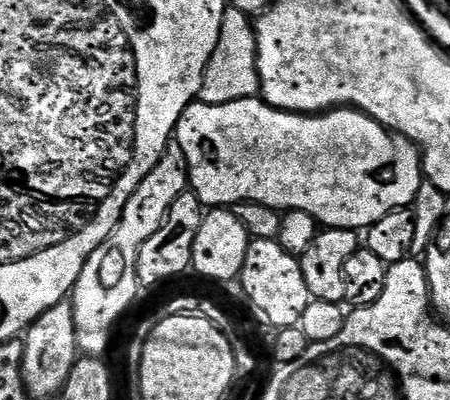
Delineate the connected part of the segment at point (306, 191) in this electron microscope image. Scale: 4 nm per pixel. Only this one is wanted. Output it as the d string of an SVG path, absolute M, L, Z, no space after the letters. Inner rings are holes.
M260 96L239 99L235 103L219 103L208 105L200 99L187 106L177 124L175 134L176 148L181 150L185 158L185 167L189 175L188 188L201 200L205 207L232 207L240 201L254 201L263 203L267 207L278 211L307 211L317 221L318 226L326 229L355 229L368 231L372 225L379 223L383 215L396 209L408 209L417 200L417 193L423 184L423 170L421 168L421 150L407 138L394 135L388 129L368 117L366 113L359 113L356 109L342 107L331 109L323 113L285 113L267 104Z

